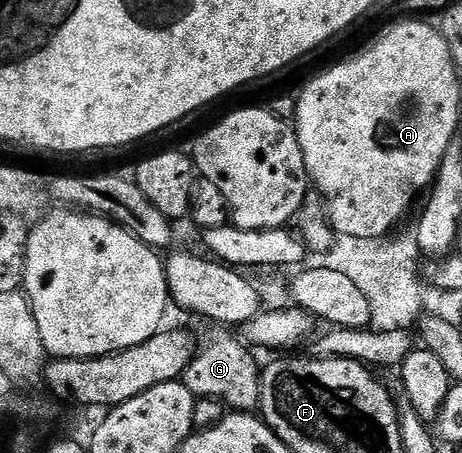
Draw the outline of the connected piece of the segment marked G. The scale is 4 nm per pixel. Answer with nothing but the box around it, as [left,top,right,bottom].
[180,333,262,411]

